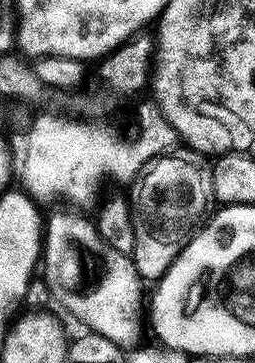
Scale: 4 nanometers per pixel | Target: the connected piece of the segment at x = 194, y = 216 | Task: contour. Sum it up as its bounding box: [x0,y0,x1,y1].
[131,148,215,284]

